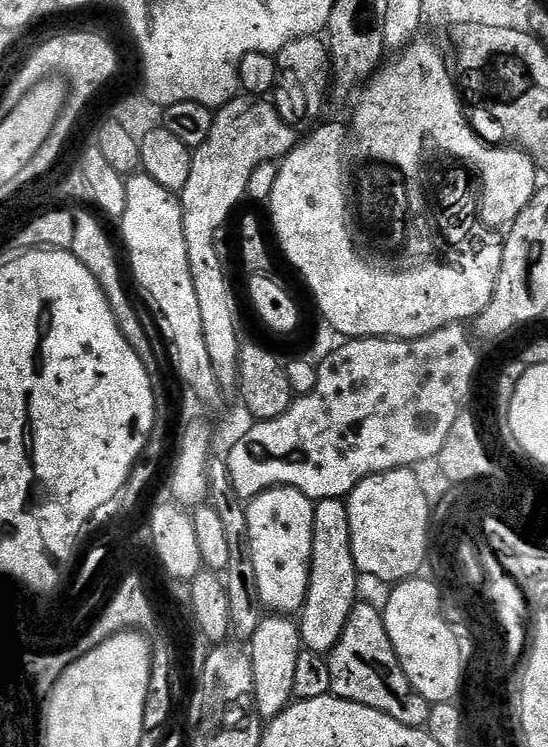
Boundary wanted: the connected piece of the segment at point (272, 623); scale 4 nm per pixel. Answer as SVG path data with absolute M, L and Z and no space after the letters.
M268 614L254 630L250 641L252 673L254 674L254 712L261 721L273 720L282 710L293 703L294 670L302 645L300 629L295 619L284 614Z

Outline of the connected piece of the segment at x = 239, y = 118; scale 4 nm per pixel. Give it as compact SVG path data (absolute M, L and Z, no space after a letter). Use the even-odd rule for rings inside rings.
M247 94L237 95L214 115L214 126L206 142L192 153L190 179L178 194L184 211L186 255L190 257L190 278L194 278L194 295L198 298L198 314L202 318L202 334L206 338L206 354L221 389L235 389L240 379L242 339L236 329L236 296L224 269L224 260L216 249L216 235L228 215L245 199L250 174L262 164L279 162L296 147L297 129L285 122L275 103Z

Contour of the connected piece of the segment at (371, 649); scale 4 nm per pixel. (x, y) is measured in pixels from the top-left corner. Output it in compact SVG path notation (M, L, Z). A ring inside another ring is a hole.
M357 603L350 618L346 618L342 638L338 638L326 659L331 695L370 706L370 710L382 710L382 714L390 714L390 718L402 722L402 726L424 728L427 725L432 705L410 686L390 642L390 634L386 634L383 611L377 605L375 608L372 604Z

